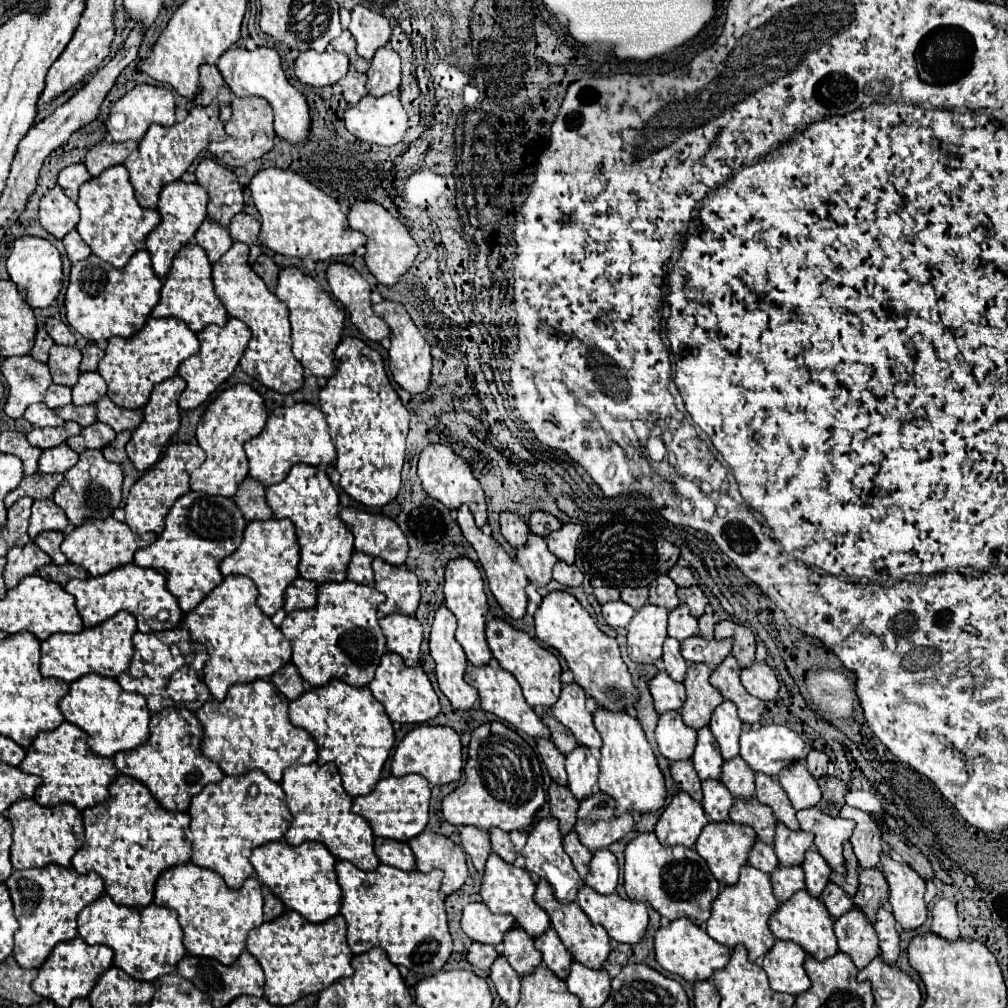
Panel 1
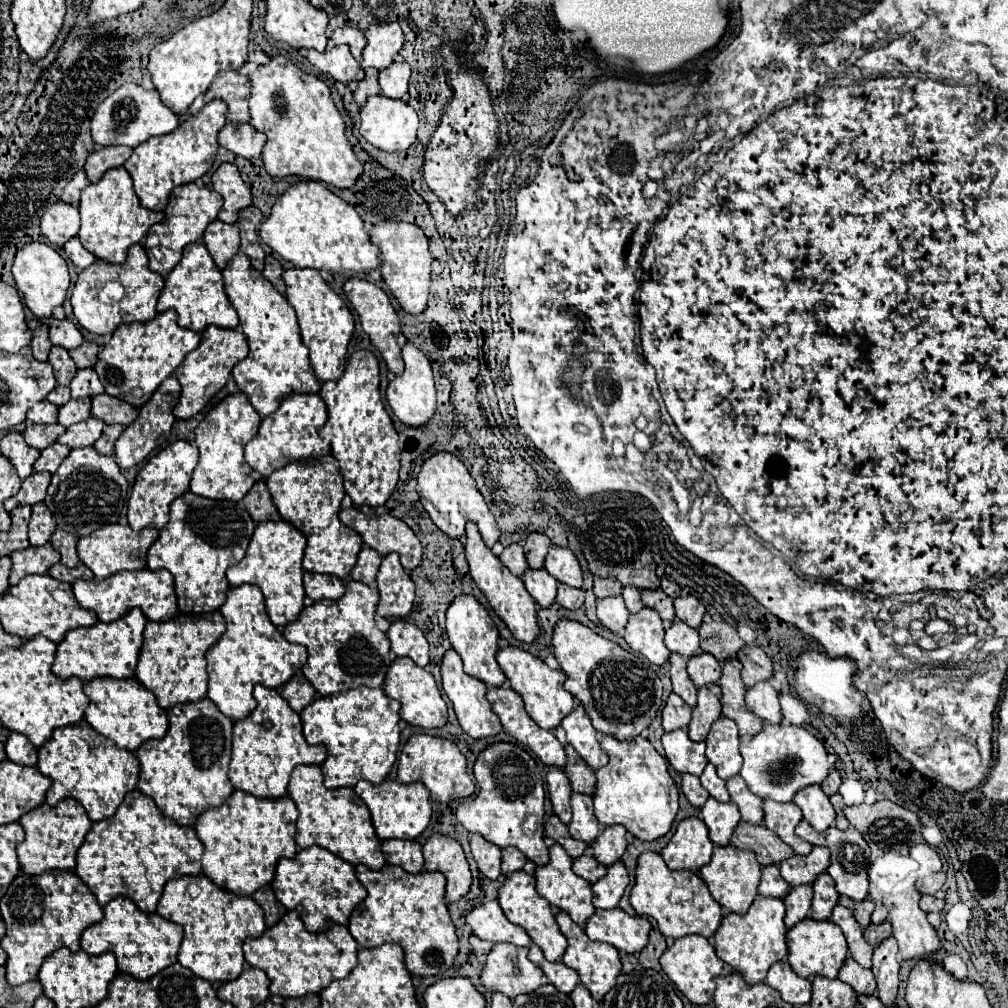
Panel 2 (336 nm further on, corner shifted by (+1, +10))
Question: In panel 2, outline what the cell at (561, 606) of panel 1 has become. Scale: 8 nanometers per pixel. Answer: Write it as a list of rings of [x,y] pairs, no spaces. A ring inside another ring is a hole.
[[[568,618],[556,622],[552,644],[554,656],[568,676],[564,688],[584,704],[586,714],[598,732],[628,740],[650,726],[662,706],[662,682],[644,656],[628,652],[588,626]]]

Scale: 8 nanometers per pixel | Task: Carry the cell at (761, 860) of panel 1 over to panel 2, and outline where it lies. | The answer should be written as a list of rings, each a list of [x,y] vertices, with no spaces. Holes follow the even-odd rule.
[[[768,864],[762,866],[762,878],[760,878],[760,886],[758,892],[762,896],[776,896],[776,898],[784,898],[788,894],[790,886],[784,878],[780,878],[780,870],[778,864]]]

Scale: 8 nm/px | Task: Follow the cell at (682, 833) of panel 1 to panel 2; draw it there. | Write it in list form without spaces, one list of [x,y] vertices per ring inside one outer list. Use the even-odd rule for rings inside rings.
[[[684,818],[670,842],[662,850],[662,858],[670,870],[694,870],[698,872],[704,864],[708,864],[712,856],[712,840],[708,836],[706,824],[696,818]]]

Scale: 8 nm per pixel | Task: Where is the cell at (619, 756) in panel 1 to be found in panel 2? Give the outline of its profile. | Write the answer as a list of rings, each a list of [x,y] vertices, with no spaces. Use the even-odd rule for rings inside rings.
[[[602,736],[602,748],[610,760],[604,768],[596,770],[596,792],[594,792],[594,814],[606,824],[622,824],[626,830],[640,840],[656,840],[664,836],[678,812],[678,788],[668,772],[666,760],[654,750],[654,746],[642,738],[618,740],[616,736]]]

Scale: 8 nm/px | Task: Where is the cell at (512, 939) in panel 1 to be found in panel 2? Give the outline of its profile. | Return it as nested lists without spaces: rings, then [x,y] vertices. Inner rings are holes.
[[[496,944],[488,954],[480,980],[492,992],[504,992],[508,998],[534,992],[546,982],[544,972],[528,960],[528,948],[512,944]]]

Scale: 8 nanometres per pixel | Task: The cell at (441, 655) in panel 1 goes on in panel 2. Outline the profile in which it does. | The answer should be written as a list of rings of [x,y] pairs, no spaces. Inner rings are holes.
[[[448,648],[444,652],[444,658],[442,658],[442,664],[440,664],[440,670],[442,670],[442,688],[446,692],[446,696],[452,700],[454,704],[454,712],[458,716],[458,722],[462,726],[464,732],[468,732],[472,738],[488,738],[488,736],[494,736],[502,730],[502,724],[498,720],[498,716],[492,712],[488,700],[486,700],[486,684],[468,676],[462,668],[462,660],[460,656],[456,654],[454,648]]]

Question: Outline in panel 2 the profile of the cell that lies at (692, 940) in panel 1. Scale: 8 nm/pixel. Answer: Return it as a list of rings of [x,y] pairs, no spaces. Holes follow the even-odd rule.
[[[690,934],[690,936],[682,936],[682,938],[674,940],[674,944],[668,946],[664,950],[664,954],[660,956],[660,964],[662,964],[664,972],[670,976],[670,980],[676,984],[676,988],[692,1004],[708,1004],[708,1002],[712,1002],[714,978],[732,972],[732,968],[728,964],[724,964],[724,960],[720,960],[716,956],[714,946],[704,936],[698,936],[698,934]]]

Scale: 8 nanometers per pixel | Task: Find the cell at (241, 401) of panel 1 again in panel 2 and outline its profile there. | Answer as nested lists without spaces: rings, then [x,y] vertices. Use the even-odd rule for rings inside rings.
[[[244,392],[230,394],[222,402],[218,402],[196,428],[194,442],[200,450],[200,460],[198,466],[194,468],[190,490],[214,500],[236,502],[244,498],[246,492],[252,488],[252,484],[262,478],[258,472],[252,472],[252,468],[244,460],[244,446],[258,432],[260,422],[262,422],[260,414],[254,410]]]

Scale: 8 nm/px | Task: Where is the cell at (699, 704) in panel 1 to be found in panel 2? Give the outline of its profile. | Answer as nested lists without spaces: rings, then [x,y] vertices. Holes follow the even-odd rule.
[[[706,684],[698,688],[698,704],[694,706],[692,720],[688,724],[688,734],[692,740],[704,740],[712,722],[720,716],[720,686],[718,684]]]

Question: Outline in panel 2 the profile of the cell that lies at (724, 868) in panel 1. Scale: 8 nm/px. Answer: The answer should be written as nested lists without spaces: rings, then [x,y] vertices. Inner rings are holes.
[[[732,844],[728,846],[714,846],[712,860],[700,868],[700,878],[706,882],[712,898],[728,908],[730,912],[744,914],[752,900],[758,894],[758,882],[760,882],[760,864],[750,850],[736,850]]]

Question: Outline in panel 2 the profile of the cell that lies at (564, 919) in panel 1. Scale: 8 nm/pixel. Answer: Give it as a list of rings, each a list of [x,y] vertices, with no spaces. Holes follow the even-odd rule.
[[[558,910],[558,912],[556,912],[556,922],[558,922],[562,934],[564,934],[566,940],[568,940],[568,948],[566,948],[564,956],[562,956],[562,962],[568,964],[570,968],[574,968],[574,970],[580,974],[580,982],[590,990],[590,994],[592,994],[596,1000],[602,1000],[604,994],[612,988],[612,984],[616,984],[616,976],[618,976],[620,970],[622,970],[618,950],[612,948],[610,944],[596,942],[596,940],[588,940],[584,928],[578,926],[564,910]]]

